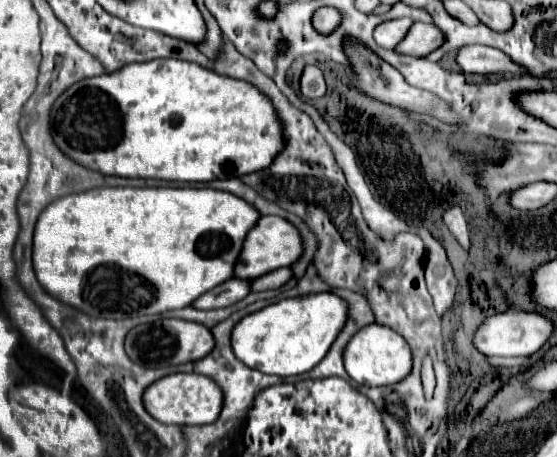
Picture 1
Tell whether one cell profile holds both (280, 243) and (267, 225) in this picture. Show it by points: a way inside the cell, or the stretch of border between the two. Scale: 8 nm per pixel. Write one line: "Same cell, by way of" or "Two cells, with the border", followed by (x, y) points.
Same cell, by way of (271, 234)

